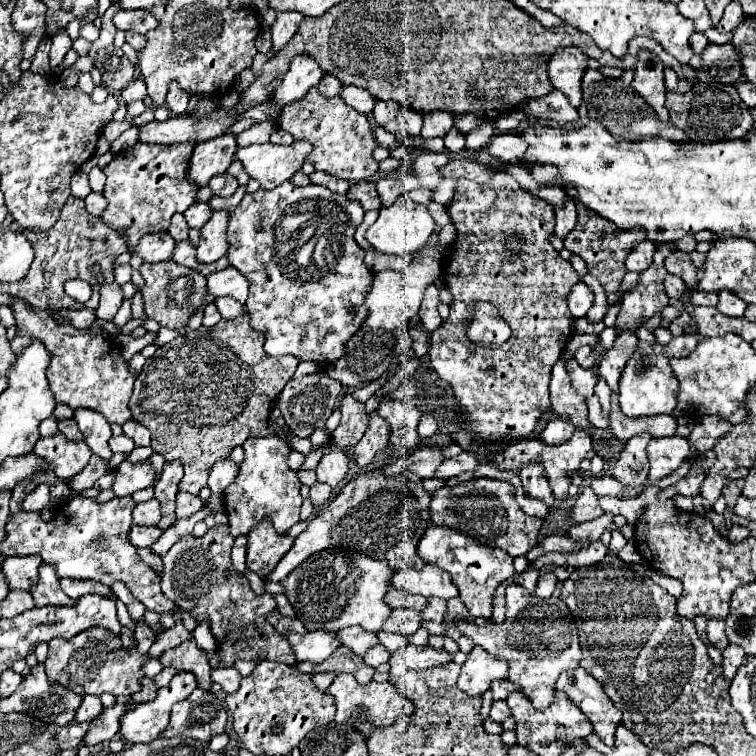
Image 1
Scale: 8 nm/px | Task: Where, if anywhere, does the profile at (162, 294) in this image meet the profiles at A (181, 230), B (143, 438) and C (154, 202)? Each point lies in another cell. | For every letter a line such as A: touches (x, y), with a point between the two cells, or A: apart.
A: apart
B: apart
C: apart

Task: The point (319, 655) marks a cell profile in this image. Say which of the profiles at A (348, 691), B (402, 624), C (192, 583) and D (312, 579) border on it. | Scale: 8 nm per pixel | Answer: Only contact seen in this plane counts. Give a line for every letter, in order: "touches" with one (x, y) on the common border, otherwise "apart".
A: apart
B: apart
C: touches (293, 648)
D: touches (323, 630)

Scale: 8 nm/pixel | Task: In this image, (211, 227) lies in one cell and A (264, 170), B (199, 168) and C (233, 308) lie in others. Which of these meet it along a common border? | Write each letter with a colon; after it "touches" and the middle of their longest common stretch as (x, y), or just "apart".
A: apart
B: apart
C: apart

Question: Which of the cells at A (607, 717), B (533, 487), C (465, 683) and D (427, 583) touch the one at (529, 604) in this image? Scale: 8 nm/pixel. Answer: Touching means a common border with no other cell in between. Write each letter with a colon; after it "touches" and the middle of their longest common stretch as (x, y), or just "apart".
A: touches (564, 673)
B: apart
C: touches (497, 656)
D: apart

